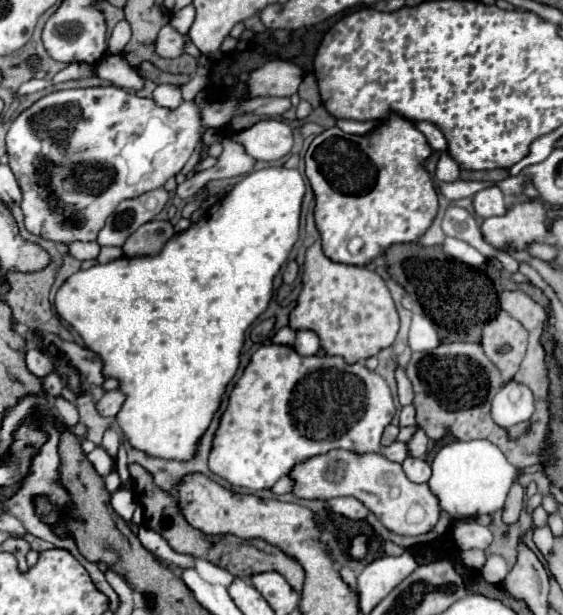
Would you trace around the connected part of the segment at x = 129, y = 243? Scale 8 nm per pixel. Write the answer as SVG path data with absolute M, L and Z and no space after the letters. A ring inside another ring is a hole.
M152 220L142 224L130 238L126 238L122 252L128 258L138 258L138 256L154 256L162 250L162 246L174 236L174 228L170 222L162 220Z

